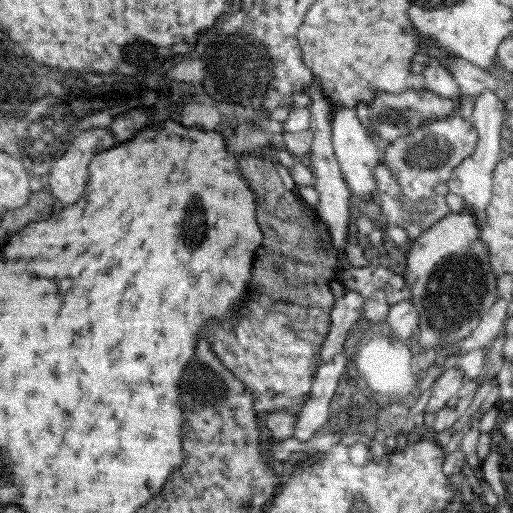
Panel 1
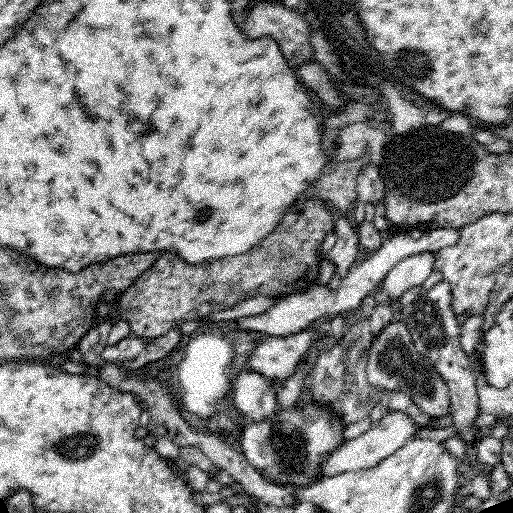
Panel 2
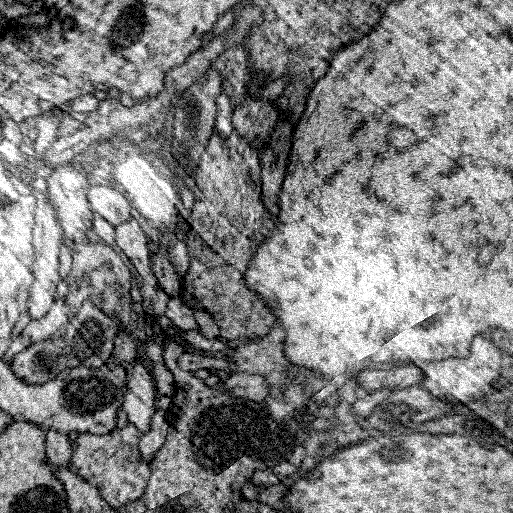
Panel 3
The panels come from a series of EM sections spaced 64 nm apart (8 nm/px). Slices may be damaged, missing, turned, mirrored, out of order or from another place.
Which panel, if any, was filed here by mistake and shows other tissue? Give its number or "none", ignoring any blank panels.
none

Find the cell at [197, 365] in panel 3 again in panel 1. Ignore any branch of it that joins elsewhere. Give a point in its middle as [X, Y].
[298, 143]

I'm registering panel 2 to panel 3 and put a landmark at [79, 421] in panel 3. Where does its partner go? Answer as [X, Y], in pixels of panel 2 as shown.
[448, 316]

